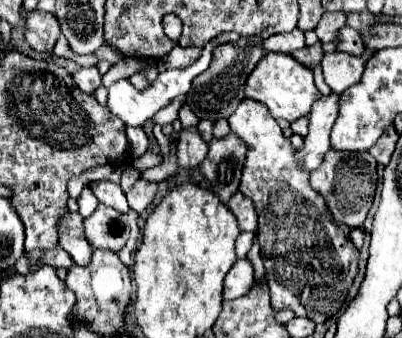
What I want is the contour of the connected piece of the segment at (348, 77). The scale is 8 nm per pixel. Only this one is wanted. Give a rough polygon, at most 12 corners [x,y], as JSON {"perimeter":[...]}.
{"perimeter":[[328,52],[322,58],[324,80],[334,94],[362,80],[364,56]]}

